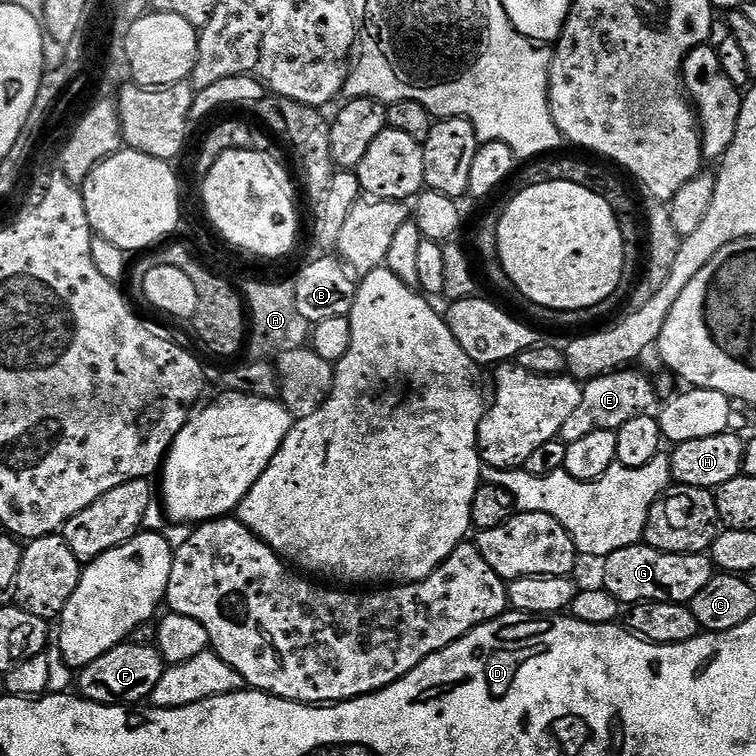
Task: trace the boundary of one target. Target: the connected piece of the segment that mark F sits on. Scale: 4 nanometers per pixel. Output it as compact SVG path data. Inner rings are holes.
M125 642L102 654L102 658L94 658L94 662L79 669L78 692L83 699L90 702L136 706L151 697L154 686L158 686L162 679L165 667L164 660L155 646Z

